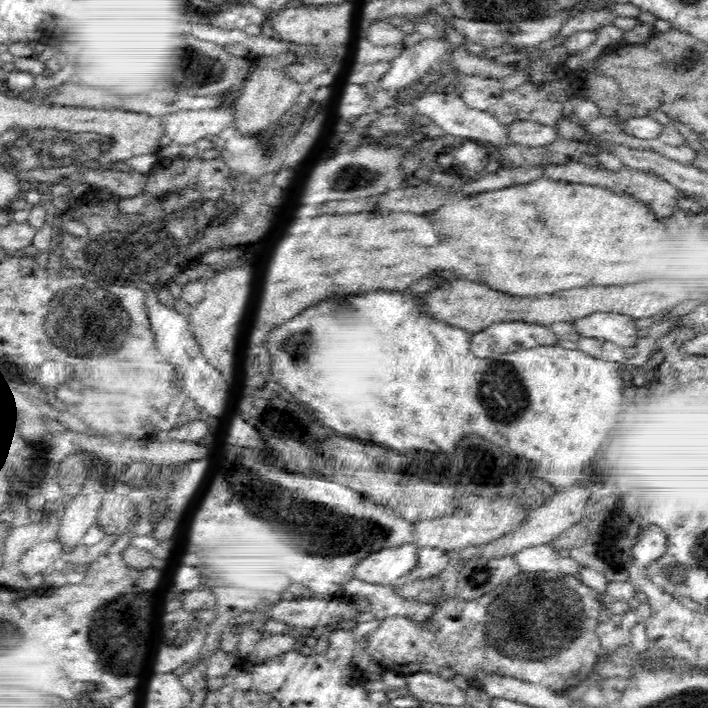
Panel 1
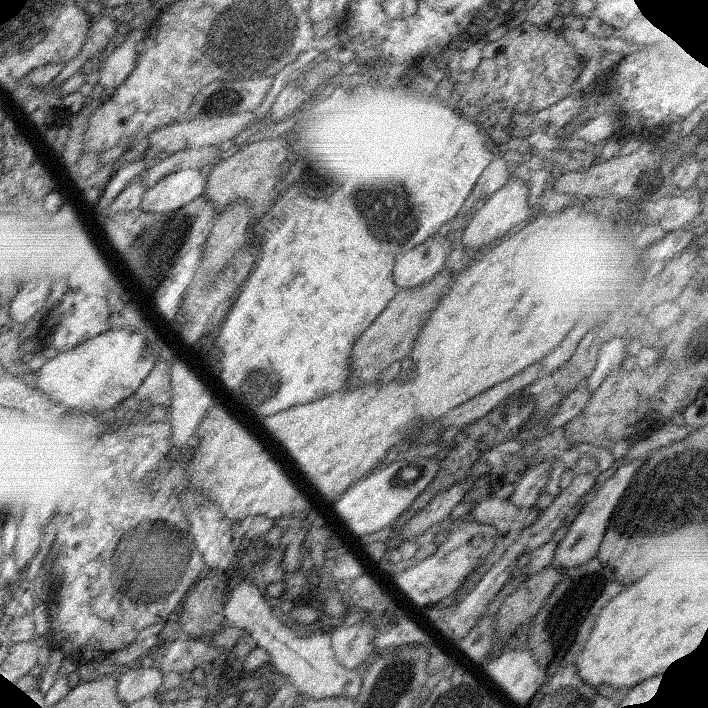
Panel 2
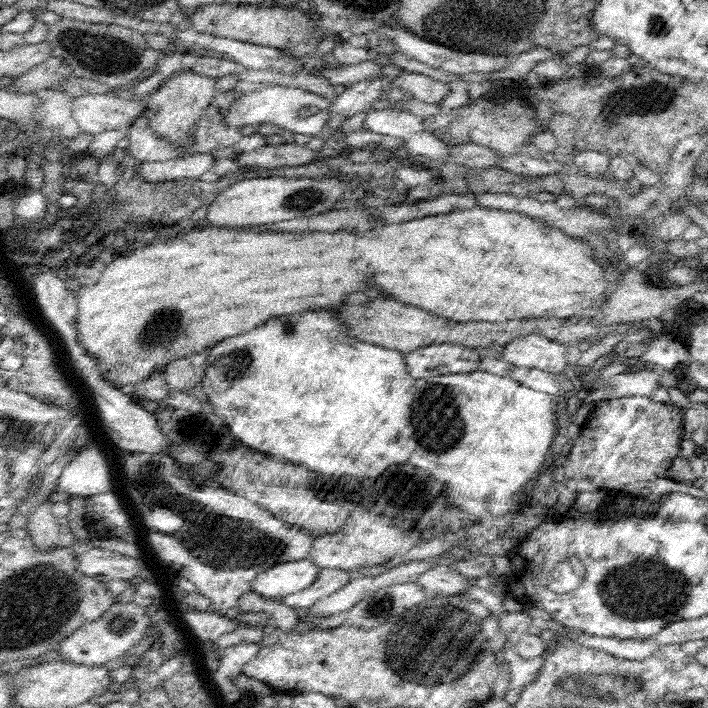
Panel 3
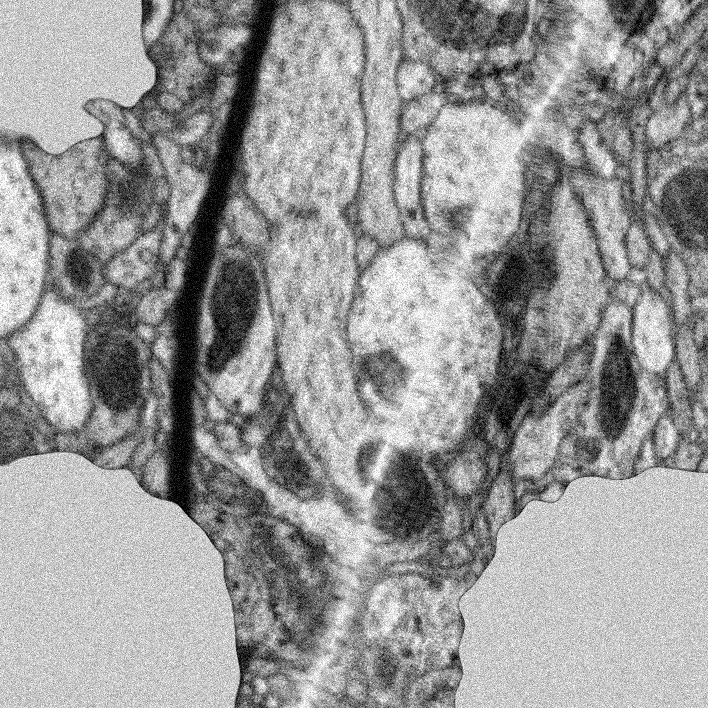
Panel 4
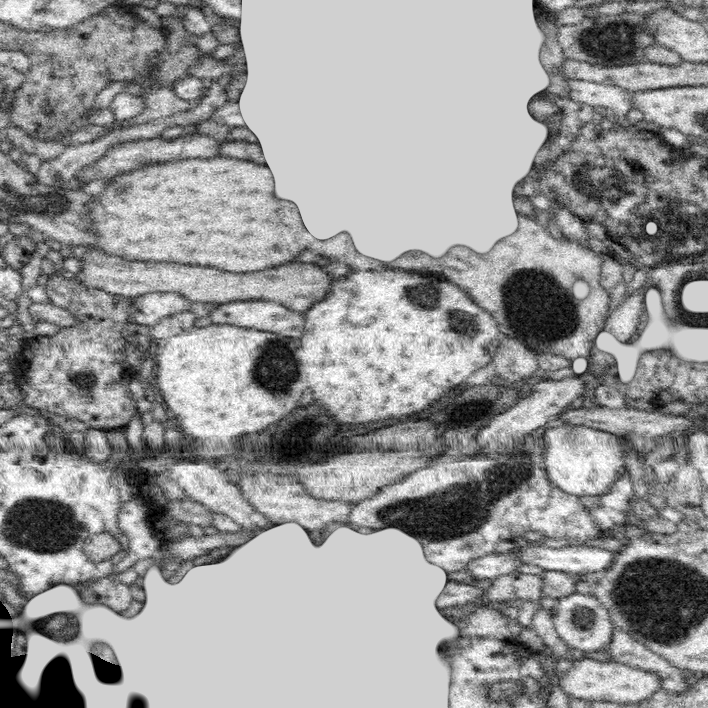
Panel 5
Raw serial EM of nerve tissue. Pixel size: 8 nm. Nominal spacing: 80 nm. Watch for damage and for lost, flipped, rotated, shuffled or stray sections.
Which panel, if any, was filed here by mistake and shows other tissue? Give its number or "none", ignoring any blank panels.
none

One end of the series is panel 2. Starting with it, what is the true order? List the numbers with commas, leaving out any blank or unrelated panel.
2, 3, 1, 5, 4

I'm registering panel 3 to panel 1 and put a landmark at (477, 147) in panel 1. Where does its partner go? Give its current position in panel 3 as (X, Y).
(434, 170)

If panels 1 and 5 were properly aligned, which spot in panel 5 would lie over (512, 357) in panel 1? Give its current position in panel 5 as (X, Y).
(263, 334)

